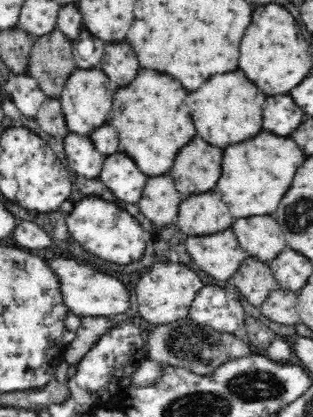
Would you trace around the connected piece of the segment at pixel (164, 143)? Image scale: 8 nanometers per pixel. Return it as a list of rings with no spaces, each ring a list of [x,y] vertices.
[[[144,71],[134,81],[130,81],[130,85],[114,91],[110,125],[120,135],[118,151],[128,153],[142,173],[168,173],[180,147],[184,147],[192,137],[196,137],[190,111],[184,103],[186,95],[188,91],[184,91],[178,81],[156,71]]]

